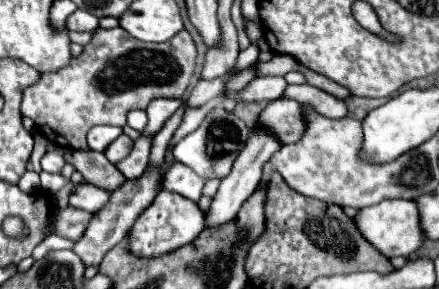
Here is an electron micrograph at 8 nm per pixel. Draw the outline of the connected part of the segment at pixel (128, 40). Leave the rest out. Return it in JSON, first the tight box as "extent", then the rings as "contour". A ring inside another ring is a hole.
{"extent":[22,28,196,152],"contour":[[[124,28],[94,32],[94,40],[84,52],[62,68],[62,72],[42,74],[36,86],[28,86],[22,98],[22,116],[28,116],[46,134],[50,142],[90,152],[86,134],[96,124],[124,126],[130,110],[144,110],[152,98],[180,98],[196,68],[196,44],[188,30],[172,36],[170,42],[150,44],[132,38]],[[132,52],[132,56],[130,56]]]}

